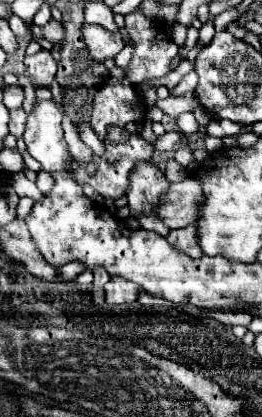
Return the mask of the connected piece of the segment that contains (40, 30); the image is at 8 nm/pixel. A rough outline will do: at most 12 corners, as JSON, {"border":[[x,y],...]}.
{"border":[[56,19],[42,27],[30,27],[36,37],[62,43],[64,27]]}

